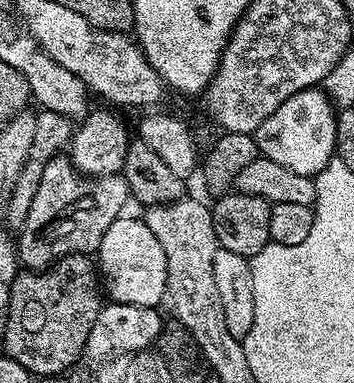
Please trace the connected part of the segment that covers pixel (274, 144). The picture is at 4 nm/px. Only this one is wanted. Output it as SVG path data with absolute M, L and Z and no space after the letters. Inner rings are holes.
M322 88L302 89L289 95L289 99L285 99L285 103L255 129L255 143L260 154L273 159L273 163L281 163L281 167L289 167L289 171L297 171L297 175L314 178L331 157L336 156L336 116L336 106Z

